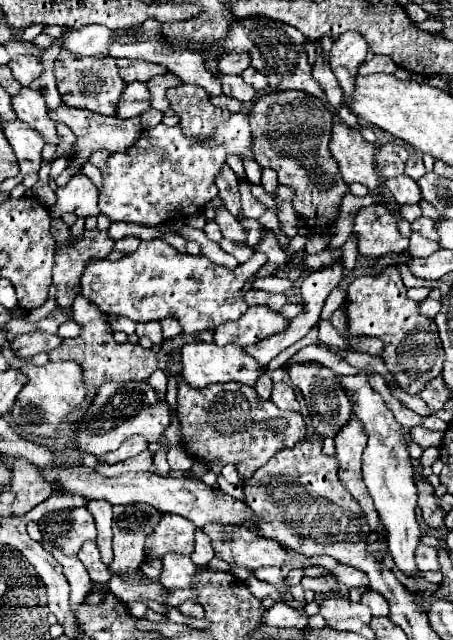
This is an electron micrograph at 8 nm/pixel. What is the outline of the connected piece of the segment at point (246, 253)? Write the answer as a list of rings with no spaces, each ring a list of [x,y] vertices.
[[[222,239],[222,241],[220,241],[220,247],[222,247],[226,253],[234,255],[234,257],[238,259],[238,263],[244,263],[244,261],[248,261],[248,259],[254,255],[254,249],[252,249],[250,245],[246,245],[246,243],[236,245],[236,243],[232,243],[230,239]]]

